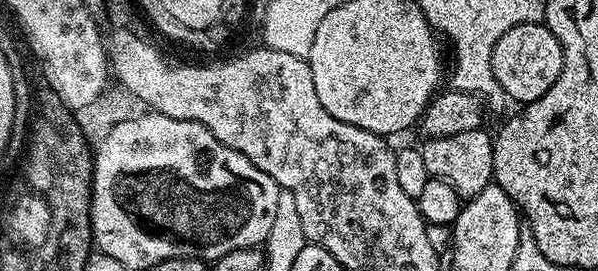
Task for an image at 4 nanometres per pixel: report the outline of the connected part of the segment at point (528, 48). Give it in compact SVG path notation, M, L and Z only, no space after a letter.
M542 22L516 24L516 28L508 28L508 32L496 40L496 48L492 48L492 72L496 72L503 95L507 99L515 98L518 104L540 100L540 96L544 96L544 92L556 84L561 67L560 44Z

